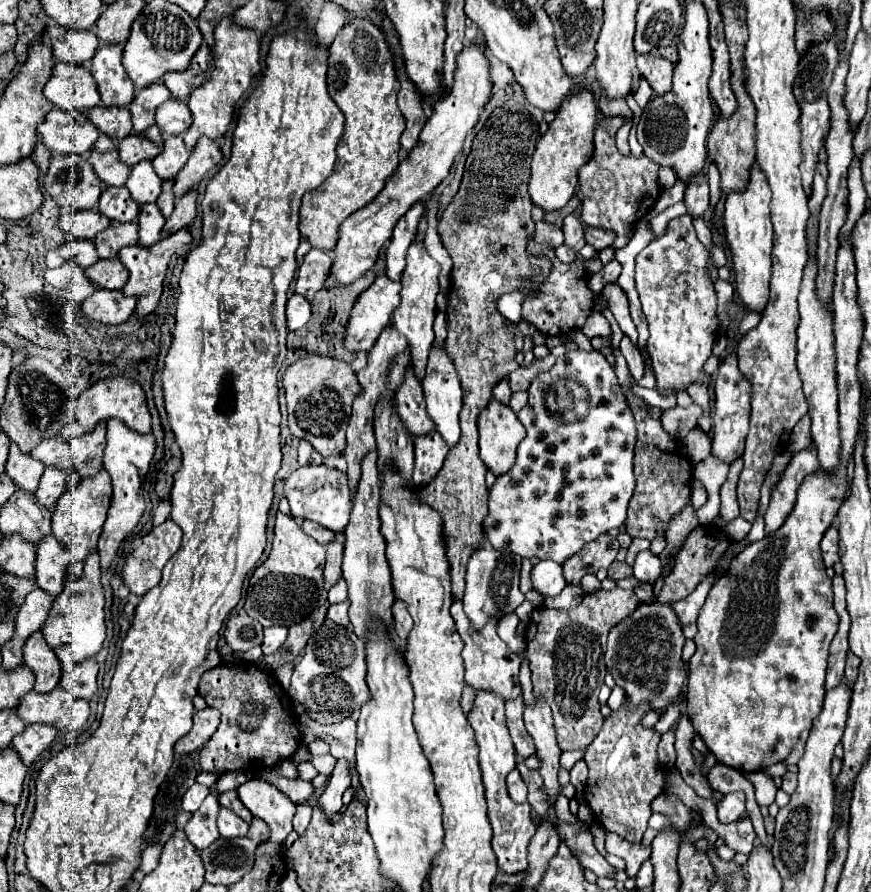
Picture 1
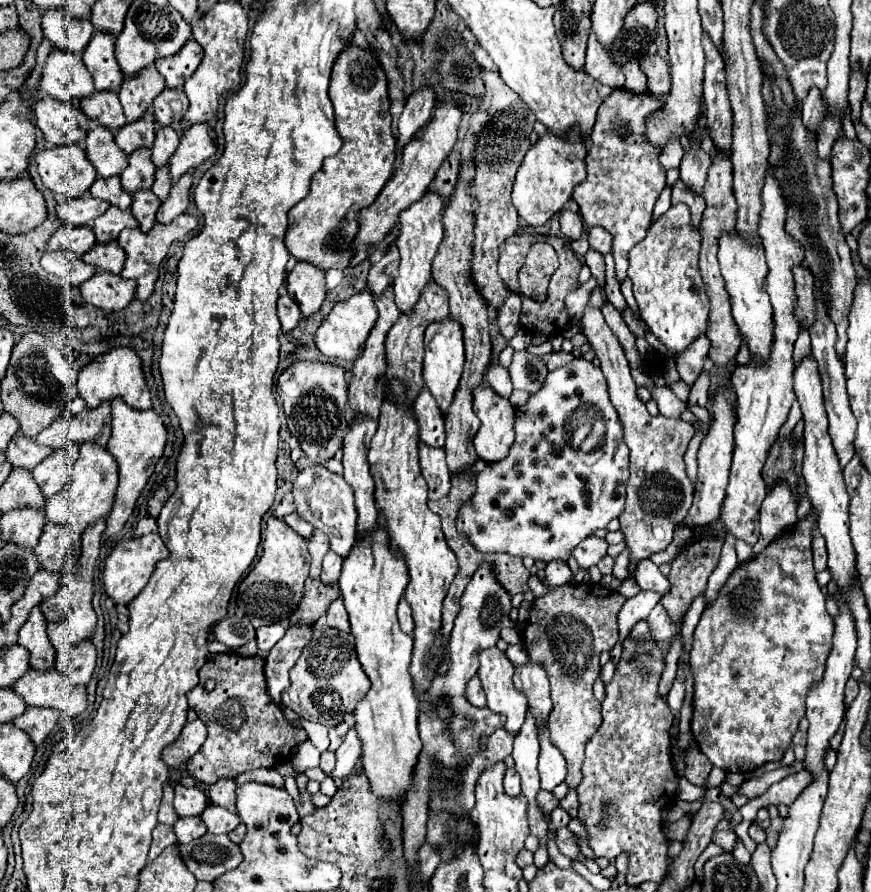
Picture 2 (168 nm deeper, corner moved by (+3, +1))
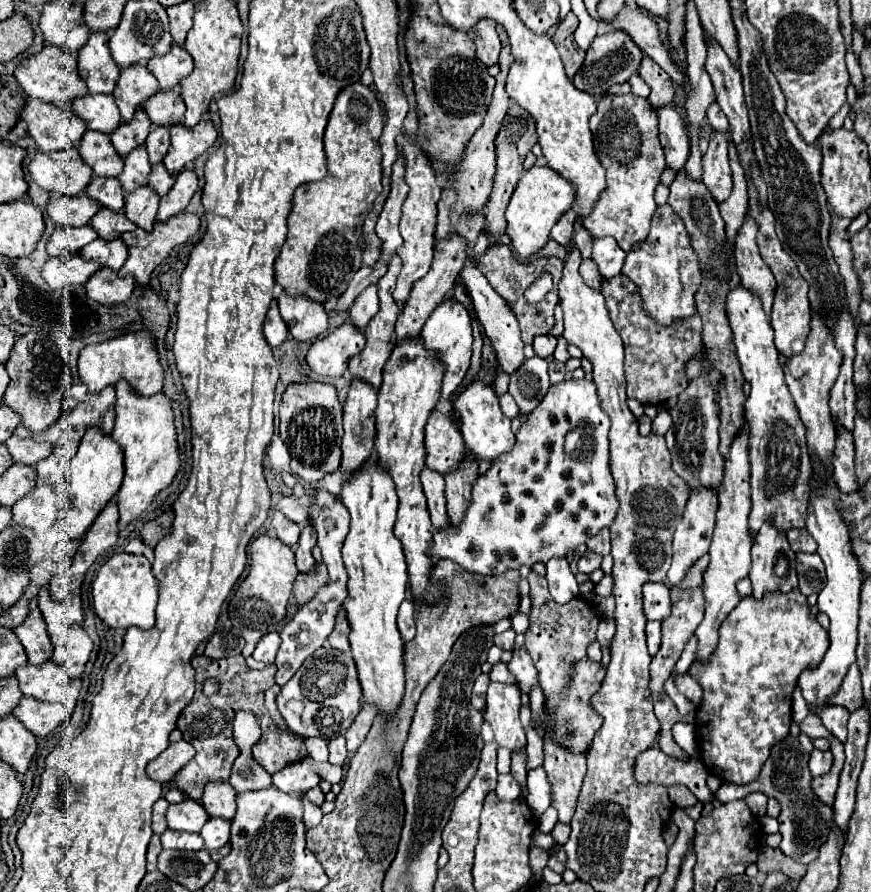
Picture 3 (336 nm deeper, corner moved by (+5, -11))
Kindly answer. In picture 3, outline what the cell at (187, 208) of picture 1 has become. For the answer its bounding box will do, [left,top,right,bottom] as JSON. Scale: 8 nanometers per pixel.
[158,168,198,220]

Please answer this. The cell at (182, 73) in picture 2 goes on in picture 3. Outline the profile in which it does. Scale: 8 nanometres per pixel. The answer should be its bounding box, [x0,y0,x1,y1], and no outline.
[148,44,194,90]

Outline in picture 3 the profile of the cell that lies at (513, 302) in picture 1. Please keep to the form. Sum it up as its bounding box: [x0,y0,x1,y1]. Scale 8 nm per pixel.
[458,264,524,374]

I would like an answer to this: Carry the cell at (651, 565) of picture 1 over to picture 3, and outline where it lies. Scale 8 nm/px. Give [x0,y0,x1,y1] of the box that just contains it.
[644,582,670,622]

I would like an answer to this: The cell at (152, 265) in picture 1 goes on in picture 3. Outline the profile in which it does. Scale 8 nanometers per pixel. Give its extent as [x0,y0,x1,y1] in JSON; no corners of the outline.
[118,212,200,286]

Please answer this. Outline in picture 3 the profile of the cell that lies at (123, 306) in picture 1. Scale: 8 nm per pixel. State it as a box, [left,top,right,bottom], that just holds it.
[84,268,134,304]

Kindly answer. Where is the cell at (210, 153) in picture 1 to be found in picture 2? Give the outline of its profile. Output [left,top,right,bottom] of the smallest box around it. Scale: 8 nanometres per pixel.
[170,124,216,180]

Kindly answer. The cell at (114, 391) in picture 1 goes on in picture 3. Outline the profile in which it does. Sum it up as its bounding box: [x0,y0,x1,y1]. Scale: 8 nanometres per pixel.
[78,332,164,396]

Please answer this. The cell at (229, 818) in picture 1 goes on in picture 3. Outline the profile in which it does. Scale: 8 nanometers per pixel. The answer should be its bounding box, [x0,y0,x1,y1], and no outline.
[200,818,230,850]

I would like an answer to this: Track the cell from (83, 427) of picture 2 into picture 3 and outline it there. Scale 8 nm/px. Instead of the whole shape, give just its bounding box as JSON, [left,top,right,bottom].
[70,386,116,434]

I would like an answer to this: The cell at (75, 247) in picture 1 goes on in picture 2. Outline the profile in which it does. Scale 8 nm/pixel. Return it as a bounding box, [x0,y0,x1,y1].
[46,226,96,258]

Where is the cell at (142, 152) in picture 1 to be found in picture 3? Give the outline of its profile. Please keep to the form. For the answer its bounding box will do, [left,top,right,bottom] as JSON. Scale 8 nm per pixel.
[110,108,152,156]

